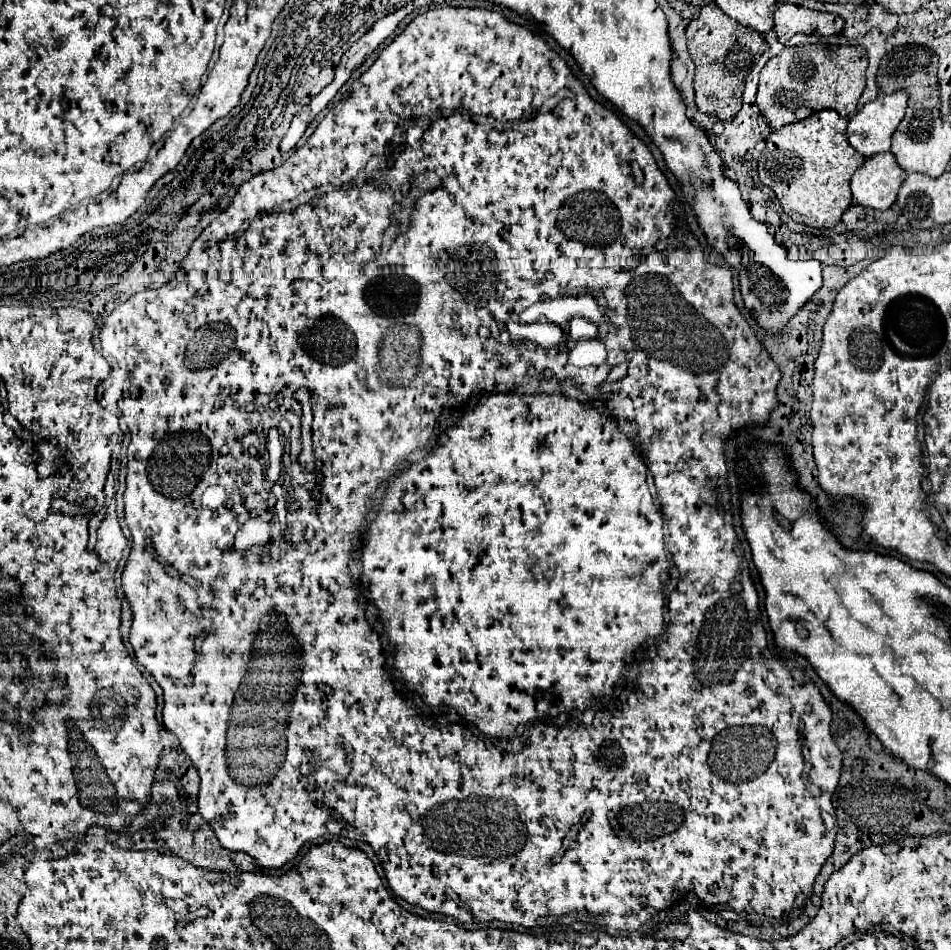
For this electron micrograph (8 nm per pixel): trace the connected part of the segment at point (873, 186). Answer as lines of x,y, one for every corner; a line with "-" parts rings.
879,152
857,168
851,178
853,198
867,208
887,210
897,198
897,190
905,180
905,170
901,170
891,152

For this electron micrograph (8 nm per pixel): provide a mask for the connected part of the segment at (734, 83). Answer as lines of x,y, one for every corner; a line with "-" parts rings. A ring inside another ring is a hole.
715,2
701,8
699,18
687,26
687,48
695,62
695,104
699,112
711,114
721,122
729,122
741,110
741,96
749,70
757,58
769,50
765,38
719,10

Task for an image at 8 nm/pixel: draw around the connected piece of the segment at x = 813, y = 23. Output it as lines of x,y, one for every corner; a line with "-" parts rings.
779,4
773,16
773,30
781,44
785,44
795,34
833,36
843,30
843,18
827,12
815,12
797,4

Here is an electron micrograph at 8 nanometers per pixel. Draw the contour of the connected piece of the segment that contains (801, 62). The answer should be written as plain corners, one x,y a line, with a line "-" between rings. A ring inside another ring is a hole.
809,44
785,48
779,56
769,58
761,70
757,106
773,130
825,108
837,110
847,118
857,110
857,102
865,90
865,70
867,54
863,46

